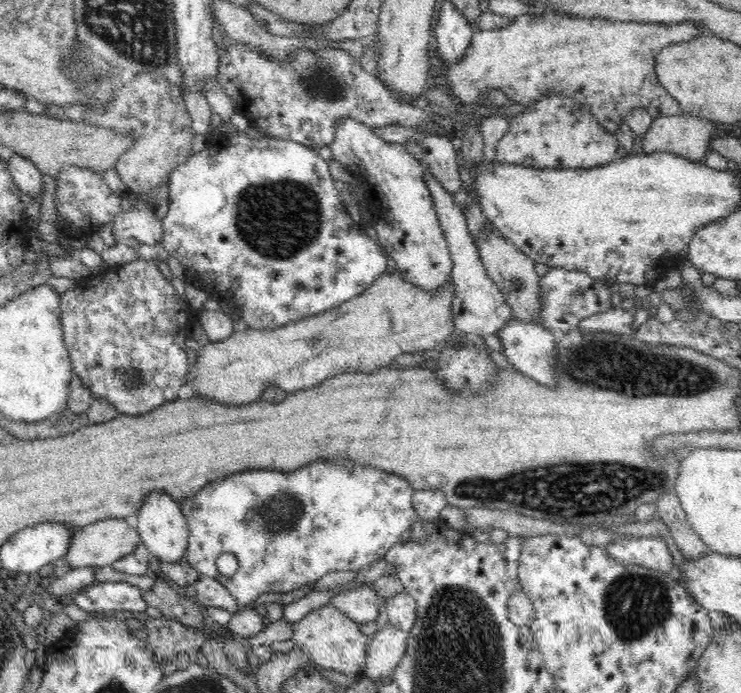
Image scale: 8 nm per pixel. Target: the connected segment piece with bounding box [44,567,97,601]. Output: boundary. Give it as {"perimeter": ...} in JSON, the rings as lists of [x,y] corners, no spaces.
{"perimeter":[[[78,567],[52,580],[48,590],[44,588],[44,591],[52,596],[60,596],[65,601],[94,582],[97,582],[96,567]]]}

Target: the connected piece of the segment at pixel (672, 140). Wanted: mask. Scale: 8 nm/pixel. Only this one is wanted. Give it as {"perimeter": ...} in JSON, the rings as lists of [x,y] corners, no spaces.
{"perimeter":[[[659,116],[652,119],[642,138],[645,153],[669,152],[698,163],[705,158],[710,140],[718,137],[716,125],[695,116]]]}

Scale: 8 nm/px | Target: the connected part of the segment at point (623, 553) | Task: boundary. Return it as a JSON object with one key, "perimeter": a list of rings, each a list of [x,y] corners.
{"perimeter":[[[661,536],[624,538],[608,544],[608,556],[626,565],[637,565],[669,573],[674,568],[670,550]]]}

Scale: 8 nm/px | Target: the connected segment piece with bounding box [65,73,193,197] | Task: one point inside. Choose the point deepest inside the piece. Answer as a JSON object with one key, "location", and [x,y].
{"location":[151,109]}

